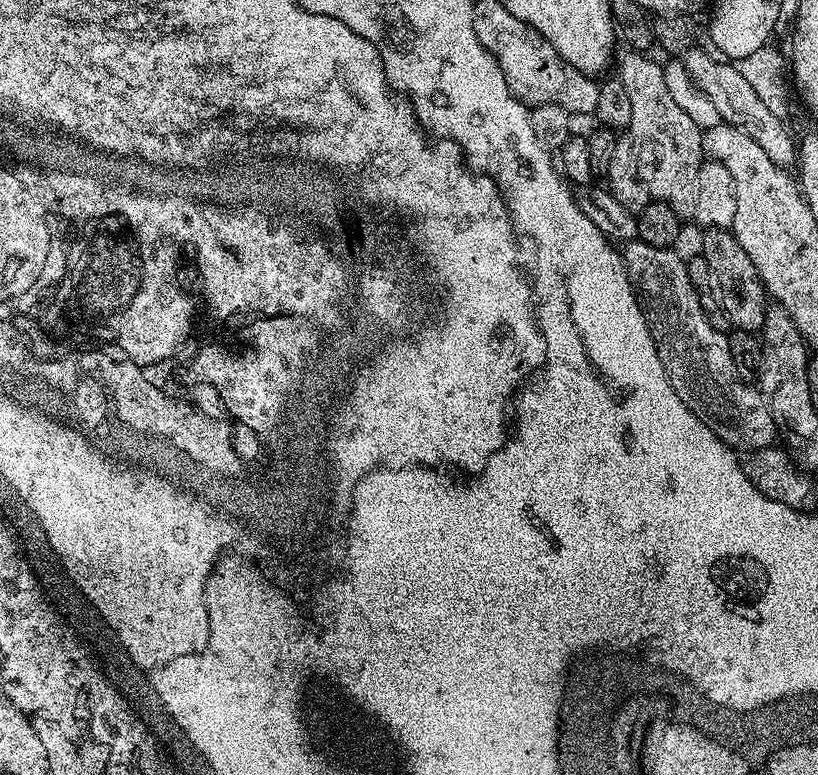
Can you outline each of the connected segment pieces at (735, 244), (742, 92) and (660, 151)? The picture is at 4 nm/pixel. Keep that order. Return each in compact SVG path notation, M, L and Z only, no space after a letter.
M710 228L703 235L702 255L710 270L711 291L716 291L715 303L727 316L733 329L759 333L764 327L764 311L768 309L770 300L764 291L760 275L754 270L754 262L750 262L750 254L742 250L736 235L727 228Z
M689 47L682 56L684 68L688 71L685 72L687 79L692 80L693 86L714 102L715 109L718 110L723 123L750 134L750 138L754 138L754 142L758 142L758 146L762 146L762 150L770 154L770 162L774 162L779 168L791 169L791 164L793 167L798 160L798 144L794 136L792 140L791 134L788 133L788 128L784 125L785 121L774 115L763 104L762 98L758 98L758 93L751 88L750 82L742 78L735 63L724 58L717 58L711 51L703 52L702 49L696 47Z
M624 50L621 53L621 56L620 53L618 56L618 64L620 60L618 78L622 86L626 86L626 94L630 94L630 122L626 135L632 140L640 180L646 186L652 200L661 200L662 203L670 205L681 218L692 218L694 202L698 198L698 170L706 156L704 132L694 124L686 111L674 102L667 85L669 77L651 60L653 58L651 55L631 50Z

